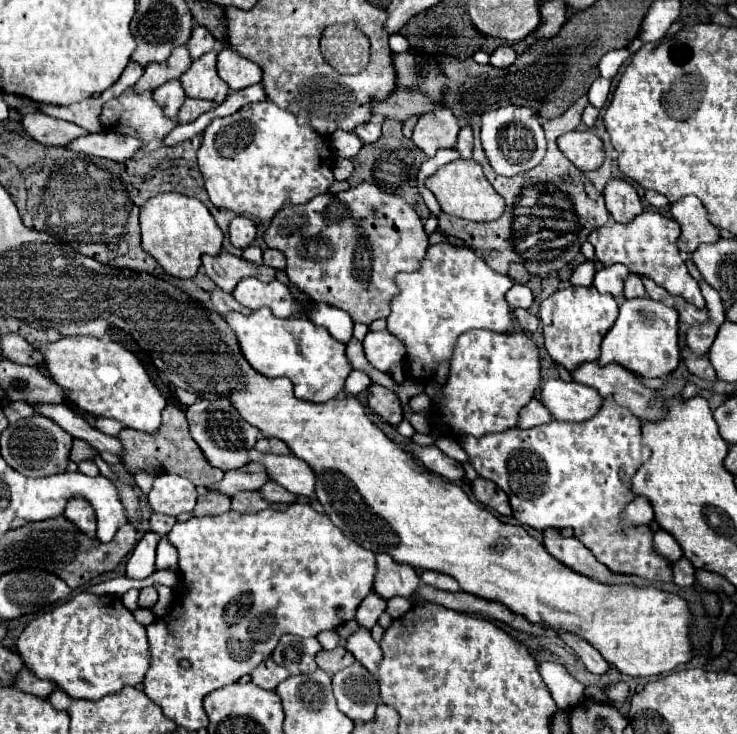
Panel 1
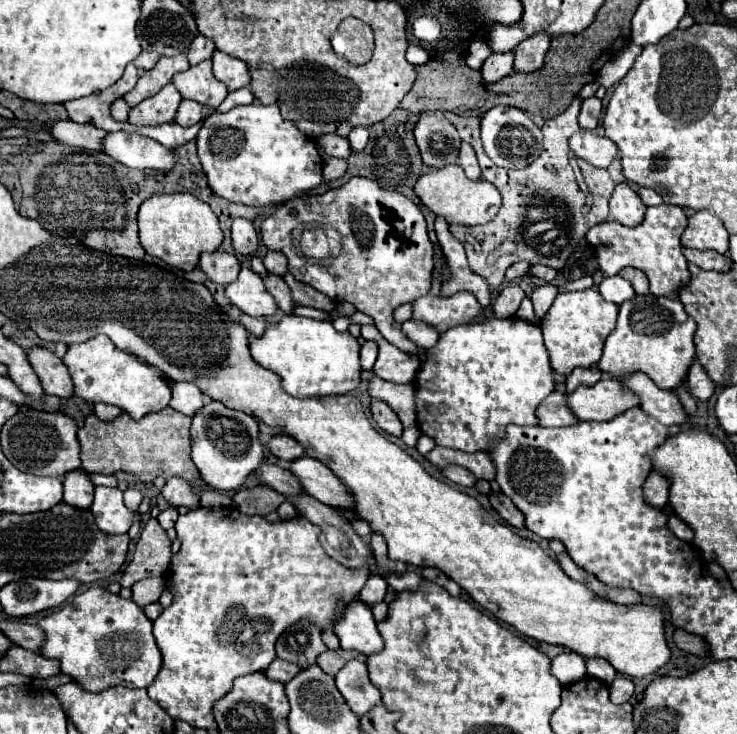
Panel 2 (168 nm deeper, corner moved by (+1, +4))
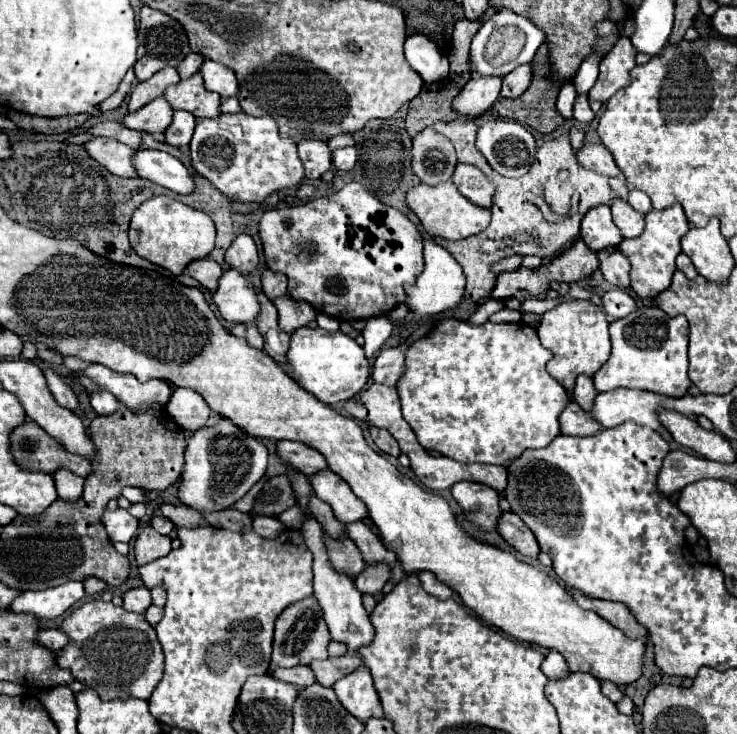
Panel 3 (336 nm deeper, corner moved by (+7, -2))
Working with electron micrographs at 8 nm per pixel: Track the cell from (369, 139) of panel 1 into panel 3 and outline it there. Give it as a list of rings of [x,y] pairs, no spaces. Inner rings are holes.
[[[350,146],[350,148],[338,148],[338,150],[332,152],[332,168],[342,170],[342,172],[352,170],[354,164],[356,164],[356,158],[358,158],[358,154],[356,154],[354,146]]]

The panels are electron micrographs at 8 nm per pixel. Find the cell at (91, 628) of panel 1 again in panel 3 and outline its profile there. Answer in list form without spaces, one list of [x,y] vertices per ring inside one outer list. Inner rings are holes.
[[[92,600],[74,610],[62,624],[62,630],[68,632],[70,644],[58,652],[58,664],[60,668],[72,670],[74,678],[82,684],[94,688],[102,700],[114,700],[114,698],[140,698],[150,700],[156,684],[160,682],[164,674],[164,654],[160,648],[160,642],[156,638],[154,628],[146,622],[144,616],[126,612],[124,608],[114,606],[112,602],[104,600]]]

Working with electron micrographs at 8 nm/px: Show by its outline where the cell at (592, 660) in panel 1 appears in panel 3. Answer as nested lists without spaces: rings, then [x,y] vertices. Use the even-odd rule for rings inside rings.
[[[602,682],[602,692],[604,692],[614,704],[624,698],[624,692],[622,692],[616,684],[612,684],[612,682]]]

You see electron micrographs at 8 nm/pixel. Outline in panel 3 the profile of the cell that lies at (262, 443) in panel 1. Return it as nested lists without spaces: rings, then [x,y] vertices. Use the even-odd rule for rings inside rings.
[[[288,440],[278,442],[278,456],[282,458],[282,462],[302,470],[306,476],[312,476],[328,468],[326,458],[318,450],[304,446],[302,442],[288,442]]]

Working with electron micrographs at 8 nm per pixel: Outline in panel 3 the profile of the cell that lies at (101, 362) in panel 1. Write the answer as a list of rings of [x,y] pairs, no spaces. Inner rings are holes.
[[[90,364],[84,374],[92,378],[100,388],[110,390],[122,404],[132,410],[144,406],[162,412],[172,396],[172,388],[164,380],[148,380],[142,384],[136,380],[136,376],[114,372],[102,364]]]

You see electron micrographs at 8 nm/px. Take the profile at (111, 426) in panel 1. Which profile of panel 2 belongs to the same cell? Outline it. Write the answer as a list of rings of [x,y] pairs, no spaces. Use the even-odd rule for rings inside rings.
[[[96,404],[96,406],[94,406],[94,414],[96,414],[102,422],[112,422],[112,420],[120,414],[120,410],[118,410],[116,406],[110,406],[110,404]]]

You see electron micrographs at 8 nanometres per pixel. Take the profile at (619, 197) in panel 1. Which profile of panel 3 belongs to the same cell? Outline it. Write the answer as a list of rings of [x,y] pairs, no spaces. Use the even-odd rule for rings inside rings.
[[[614,200],[610,208],[614,224],[620,228],[624,238],[636,238],[644,232],[644,214],[636,212],[626,200]]]

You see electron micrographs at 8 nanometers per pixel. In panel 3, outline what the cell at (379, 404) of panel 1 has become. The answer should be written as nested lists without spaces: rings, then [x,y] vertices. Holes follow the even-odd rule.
[[[372,426],[372,428],[370,428],[370,436],[372,436],[374,444],[376,444],[382,452],[386,452],[386,454],[390,454],[390,456],[394,456],[394,458],[400,456],[400,448],[398,448],[396,440],[392,438],[392,434],[390,434],[388,430],[374,428],[374,426]]]

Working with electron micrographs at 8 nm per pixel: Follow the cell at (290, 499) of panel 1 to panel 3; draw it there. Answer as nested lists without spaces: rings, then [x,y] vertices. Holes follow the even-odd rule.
[[[326,534],[326,546],[328,546],[328,556],[330,556],[334,570],[344,572],[350,578],[356,578],[366,568],[366,562],[360,550],[348,536],[344,536],[342,542],[338,542]]]

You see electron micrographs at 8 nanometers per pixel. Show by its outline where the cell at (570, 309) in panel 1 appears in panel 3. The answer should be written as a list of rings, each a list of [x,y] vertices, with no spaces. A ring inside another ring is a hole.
[[[588,300],[562,302],[554,310],[542,314],[538,336],[540,336],[542,346],[554,354],[554,358],[548,362],[548,372],[568,392],[574,390],[576,376],[586,374],[592,378],[610,356],[610,336],[608,336],[606,314]]]

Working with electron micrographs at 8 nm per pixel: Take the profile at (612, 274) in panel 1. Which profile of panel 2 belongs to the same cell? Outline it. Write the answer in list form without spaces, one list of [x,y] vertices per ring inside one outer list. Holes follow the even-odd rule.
[[[616,274],[616,276],[606,276],[606,278],[600,282],[598,290],[600,290],[600,294],[602,294],[604,300],[614,302],[614,304],[622,304],[622,302],[634,298],[634,290],[632,290],[630,282],[624,280],[624,278],[618,276],[618,274]]]

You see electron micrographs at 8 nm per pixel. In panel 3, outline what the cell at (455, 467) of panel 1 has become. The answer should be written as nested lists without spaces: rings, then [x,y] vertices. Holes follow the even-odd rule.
[[[458,482],[452,486],[452,498],[460,504],[464,516],[480,530],[496,530],[500,510],[500,492],[478,482]]]

